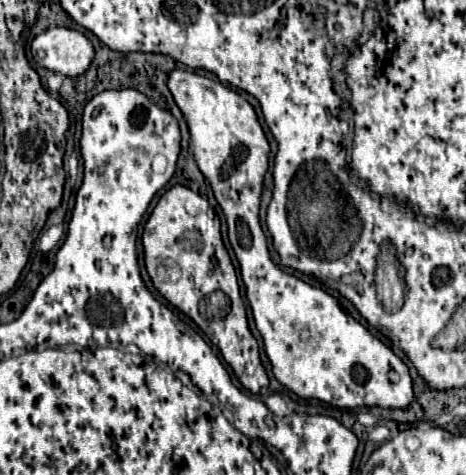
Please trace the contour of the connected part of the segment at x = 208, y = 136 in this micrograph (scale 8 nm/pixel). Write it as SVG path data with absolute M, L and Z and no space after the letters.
M173 70L169 74L167 84L175 104L183 112L183 118L189 126L195 162L203 172L203 176L209 180L217 204L223 208L223 214L227 218L229 244L239 260L239 270L245 284L245 296L251 306L255 328L263 338L263 348L271 362L273 376L301 398L317 398L321 402L339 408L363 408L363 406L405 408L413 400L413 384L409 368L393 354L393 350L387 348L381 340L377 340L353 316L349 316L331 294L305 284L303 280L283 272L277 264L273 264L259 222L263 174L267 172L269 166L267 162L269 142L263 134L263 128L257 120L253 106L241 94L233 92L221 82L189 70Z

